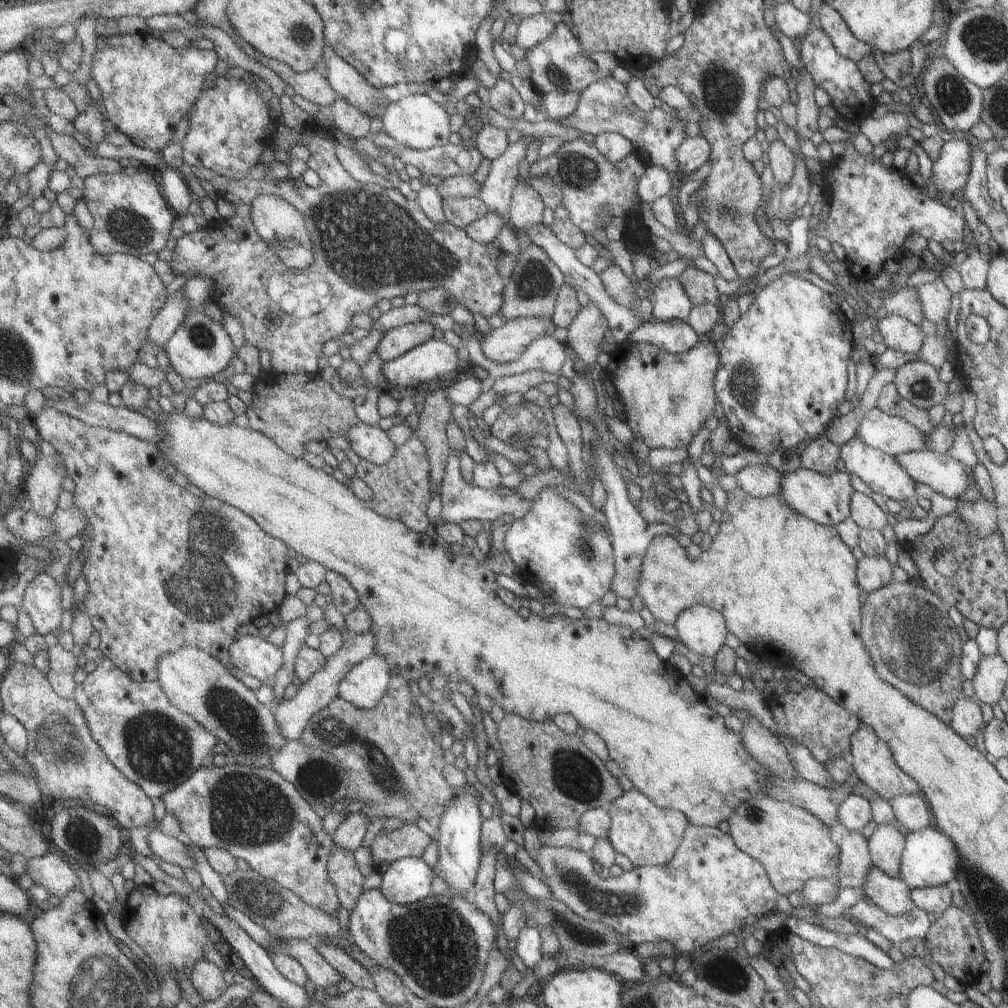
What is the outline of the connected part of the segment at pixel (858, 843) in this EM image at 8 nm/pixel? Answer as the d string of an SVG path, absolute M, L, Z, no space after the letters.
M847 831L838 844L839 860L837 882L840 887L862 889L862 880L868 876L870 866L873 866L868 854L867 840L862 831Z

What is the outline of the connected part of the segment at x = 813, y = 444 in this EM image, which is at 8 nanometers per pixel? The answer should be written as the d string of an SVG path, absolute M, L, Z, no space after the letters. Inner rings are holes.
M821 435L803 445L799 450L799 456L804 469L818 474L834 474L837 470L836 464L841 458L839 452L840 447Z

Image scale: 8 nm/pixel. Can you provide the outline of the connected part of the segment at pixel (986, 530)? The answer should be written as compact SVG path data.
M985 498L976 502L959 502L957 509L962 522L974 536L990 536L997 526L997 505Z

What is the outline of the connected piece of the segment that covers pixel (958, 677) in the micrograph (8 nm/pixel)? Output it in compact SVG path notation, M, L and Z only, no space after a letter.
M893 580L868 593L861 612L859 632L878 676L950 725L950 710L963 697L965 679L959 666L962 647L959 628L950 619L949 607L921 585Z

